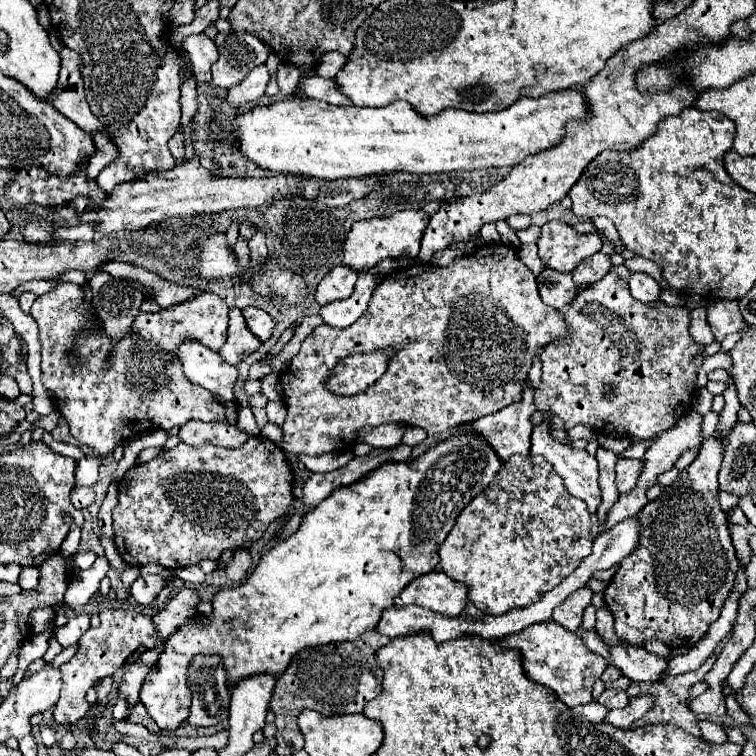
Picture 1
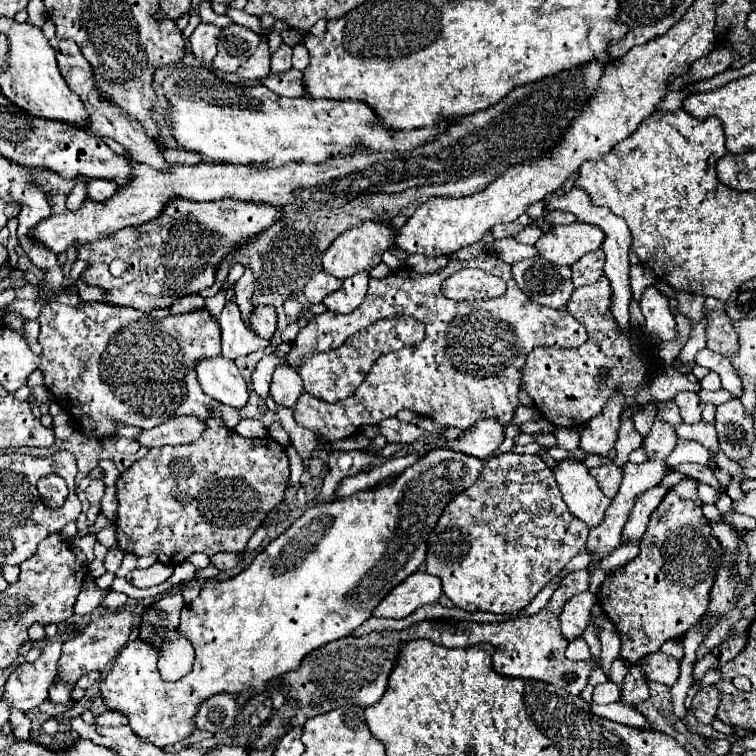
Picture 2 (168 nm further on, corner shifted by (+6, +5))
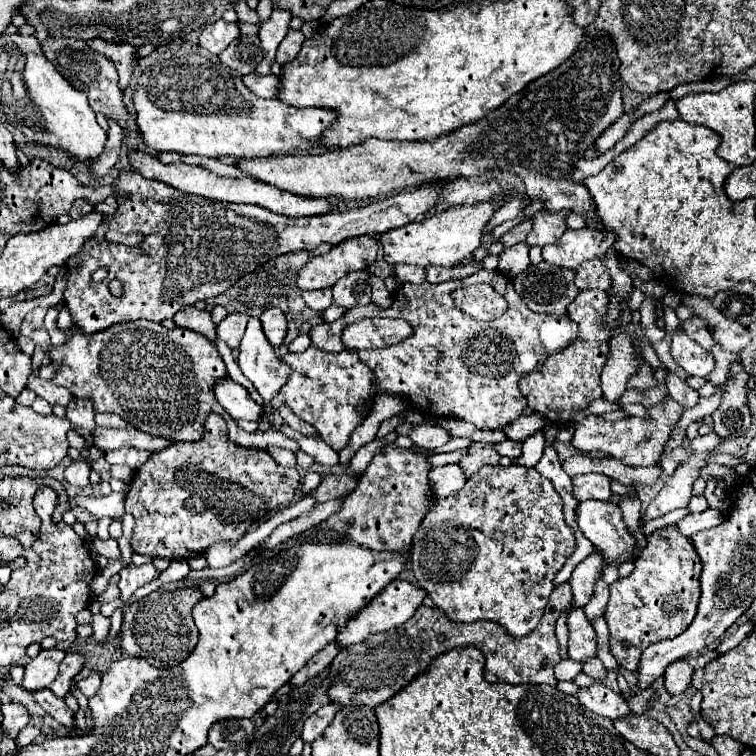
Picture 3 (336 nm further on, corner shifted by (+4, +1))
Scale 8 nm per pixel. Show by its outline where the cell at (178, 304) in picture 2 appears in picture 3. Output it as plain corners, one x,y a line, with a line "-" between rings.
191,306
191,308
181,310
173,320
175,320
175,324
177,324
179,328
193,330
193,332
205,336
207,340
211,340
211,342
215,344
217,334
215,334
215,324
211,322
211,314
209,314
209,312
197,310
195,306

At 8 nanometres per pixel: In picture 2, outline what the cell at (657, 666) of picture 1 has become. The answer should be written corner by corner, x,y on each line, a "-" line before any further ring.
663,652
647,654
635,666
643,666
643,674
649,682
661,682
665,686
673,686
679,678
679,662

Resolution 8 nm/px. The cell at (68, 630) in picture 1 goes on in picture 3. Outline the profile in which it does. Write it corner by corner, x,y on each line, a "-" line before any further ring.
57,648
41,650
25,666
23,688
27,692
33,692
33,690
39,690
39,688
49,686
57,678
57,668
59,668
59,664
61,664
63,658
65,658
65,652
61,652

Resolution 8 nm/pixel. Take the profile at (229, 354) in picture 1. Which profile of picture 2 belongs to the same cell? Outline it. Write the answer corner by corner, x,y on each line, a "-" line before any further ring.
229,300
219,316
221,326
221,346
223,358
237,360
239,356
247,356
255,350
263,350
269,346
269,340
259,338
253,330
249,330
239,314
239,306

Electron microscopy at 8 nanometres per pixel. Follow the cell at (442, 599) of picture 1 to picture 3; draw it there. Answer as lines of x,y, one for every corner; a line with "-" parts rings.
401,580
389,582
389,586
385,586
385,590
381,590
381,594
377,598
373,598
373,602
369,602
369,606
365,606
365,610
357,612
353,618
349,618
349,622
345,626
341,626
341,630
337,632
335,644
339,648
347,648
351,644
365,642
371,634
387,632
389,628
401,626
403,622
407,622
415,614
415,610
421,606
423,598
425,598
425,590
415,588
409,582
401,582

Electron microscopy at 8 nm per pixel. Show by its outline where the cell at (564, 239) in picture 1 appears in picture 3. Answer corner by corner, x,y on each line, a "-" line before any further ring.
591,228
565,230
557,242
543,246
543,260
561,268
575,270
585,260
603,258
613,242
615,236
611,232
599,232

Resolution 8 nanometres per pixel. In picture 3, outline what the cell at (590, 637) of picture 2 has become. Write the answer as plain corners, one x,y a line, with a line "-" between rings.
591,658
591,660
587,660
587,664
583,666
583,674
587,674
589,678
593,678
593,680
597,680
597,682
605,682
605,676
607,676
607,670
605,670
605,666
601,664
601,660
599,658

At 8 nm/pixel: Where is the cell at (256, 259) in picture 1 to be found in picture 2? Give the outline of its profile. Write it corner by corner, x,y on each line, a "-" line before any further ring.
245,266
245,274
237,280
235,284
235,302
239,304
241,308
241,314
243,314
243,320
245,324
249,324
249,314
253,310
253,304
251,304
251,294
253,294
253,284
255,284
255,278
251,274
251,268

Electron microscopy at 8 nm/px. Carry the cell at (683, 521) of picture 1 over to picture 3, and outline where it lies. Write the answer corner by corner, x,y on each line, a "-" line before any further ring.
667,526
653,530
647,536
647,546
641,550
641,554
635,560
635,570
629,578
621,578
615,584
609,586
609,602
605,608
605,620
609,626
609,650
615,656
617,664
627,670
637,670
641,654
647,646
675,638
681,632
689,628
697,614
697,602
699,602
699,576
701,576
701,560
689,542
689,538
681,536
677,526

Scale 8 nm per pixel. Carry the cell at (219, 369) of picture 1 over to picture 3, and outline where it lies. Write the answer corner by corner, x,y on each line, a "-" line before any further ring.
225,378
215,384
215,396
219,404
231,414
231,418
243,418
243,420
257,422
263,416
263,406
259,406
249,396
249,392
241,384
233,382
231,378

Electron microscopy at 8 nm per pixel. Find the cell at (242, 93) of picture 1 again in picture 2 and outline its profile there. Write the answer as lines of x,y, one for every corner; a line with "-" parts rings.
261,38
257,52
243,66
239,66
235,70
235,74
241,80
261,80
261,78
265,78
269,74
269,62
271,62
271,56
269,56
267,38

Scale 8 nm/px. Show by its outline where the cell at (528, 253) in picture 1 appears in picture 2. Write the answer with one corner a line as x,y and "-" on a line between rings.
503,238
503,240
495,240
493,248
491,248
503,262
513,264
513,262
521,262
523,258
531,258
537,254
537,250
533,246
525,246
519,244
515,238

